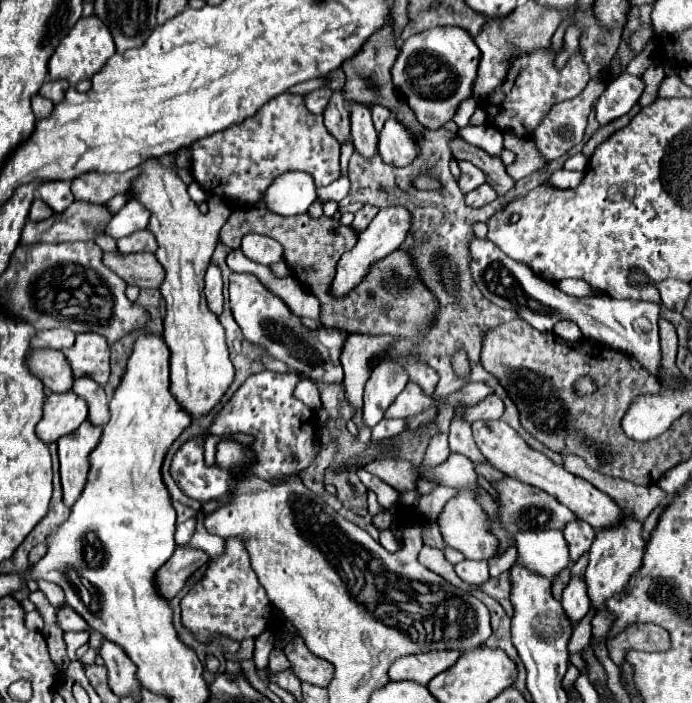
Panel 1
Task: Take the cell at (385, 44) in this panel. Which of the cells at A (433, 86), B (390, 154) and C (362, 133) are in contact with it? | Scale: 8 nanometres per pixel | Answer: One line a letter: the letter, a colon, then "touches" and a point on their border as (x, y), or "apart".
A: touches (401, 96)
B: touches (404, 126)
C: touches (363, 103)

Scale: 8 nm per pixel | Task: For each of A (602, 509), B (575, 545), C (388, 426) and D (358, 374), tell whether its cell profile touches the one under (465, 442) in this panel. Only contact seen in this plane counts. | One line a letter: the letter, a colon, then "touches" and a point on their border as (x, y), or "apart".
A: touches (476, 443)
B: apart
C: apart
D: apart

